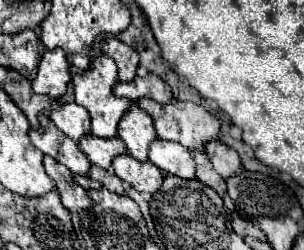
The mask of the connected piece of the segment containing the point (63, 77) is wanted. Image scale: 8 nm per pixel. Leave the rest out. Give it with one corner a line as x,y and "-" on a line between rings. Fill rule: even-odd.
59,48
47,50
41,56
39,72
33,80
33,90
37,94
49,96
51,100
59,100
65,94
69,80
71,80
71,72
65,52

